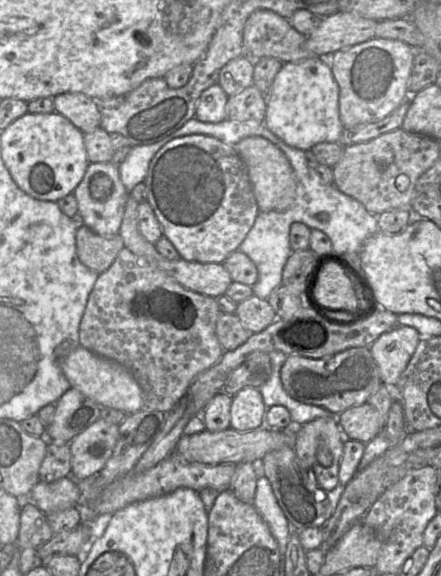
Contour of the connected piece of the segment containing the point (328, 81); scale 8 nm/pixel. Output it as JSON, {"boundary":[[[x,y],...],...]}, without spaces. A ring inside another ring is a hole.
{"boundary":[[[313,56],[299,62],[283,63],[274,78],[264,124],[290,147],[307,151],[321,142],[339,142],[344,129],[339,118],[339,86],[327,60]]]}

